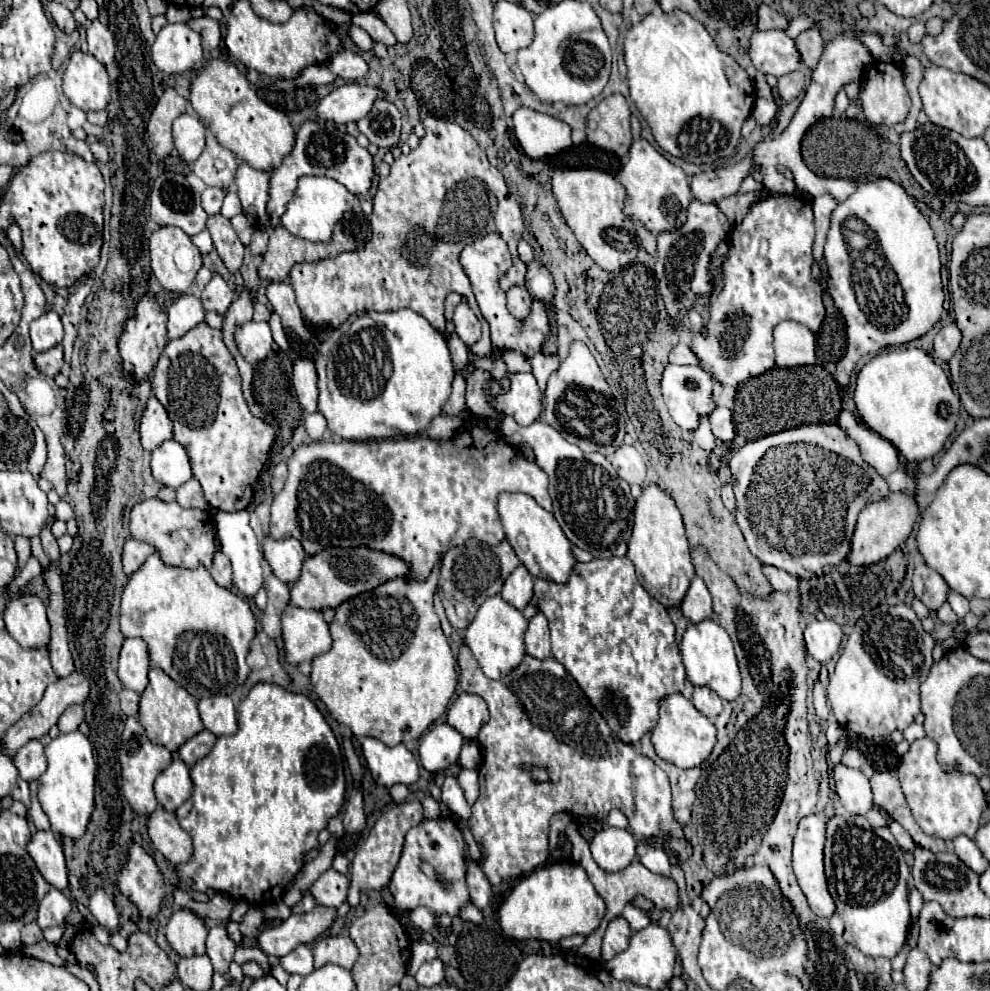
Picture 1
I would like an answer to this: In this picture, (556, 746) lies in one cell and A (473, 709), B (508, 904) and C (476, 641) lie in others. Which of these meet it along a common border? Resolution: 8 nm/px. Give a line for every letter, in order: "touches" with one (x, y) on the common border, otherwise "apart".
A: touches (484, 701)
B: touches (531, 871)
C: touches (481, 668)

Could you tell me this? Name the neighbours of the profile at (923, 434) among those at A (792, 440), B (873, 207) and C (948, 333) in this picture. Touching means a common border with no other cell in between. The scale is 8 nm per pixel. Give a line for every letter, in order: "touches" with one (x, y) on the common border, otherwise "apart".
A: apart
B: touches (892, 346)
C: touches (934, 357)

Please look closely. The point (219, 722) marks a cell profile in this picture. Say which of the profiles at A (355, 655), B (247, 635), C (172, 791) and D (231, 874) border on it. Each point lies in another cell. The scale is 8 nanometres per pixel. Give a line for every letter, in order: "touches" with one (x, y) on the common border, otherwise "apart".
A: apart
B: touches (216, 694)
C: apart
D: touches (236, 723)

